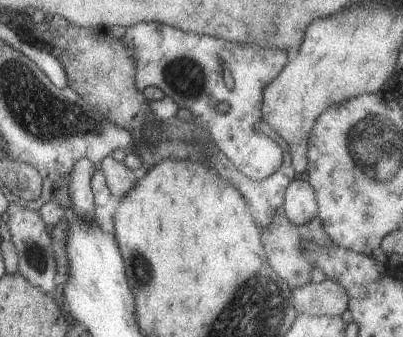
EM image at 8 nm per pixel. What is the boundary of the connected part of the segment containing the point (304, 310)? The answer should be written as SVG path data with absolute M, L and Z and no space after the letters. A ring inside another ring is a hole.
M332 279L293 287L292 293L298 314L340 316L347 309L345 289Z

